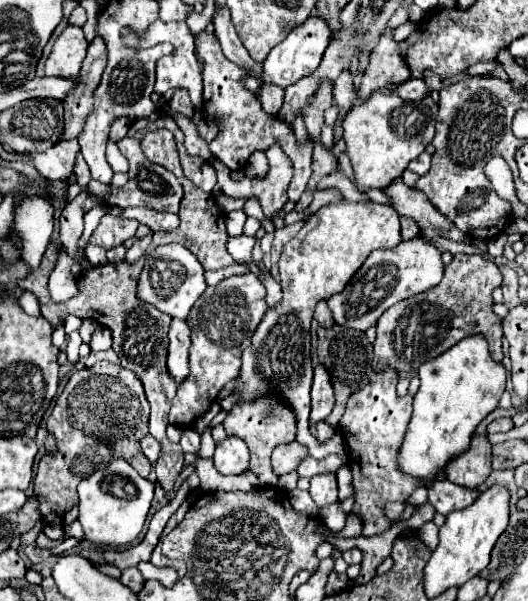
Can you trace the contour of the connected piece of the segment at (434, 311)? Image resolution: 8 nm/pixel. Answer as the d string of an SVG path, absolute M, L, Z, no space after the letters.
M454 254L452 262L444 268L444 278L438 286L398 302L380 316L376 326L378 336L374 340L374 372L382 372L384 366L390 366L398 374L416 374L420 364L444 354L446 348L452 348L462 338L476 332L486 336L494 360L502 360L502 326L492 310L492 290L500 284L502 274L492 260Z

